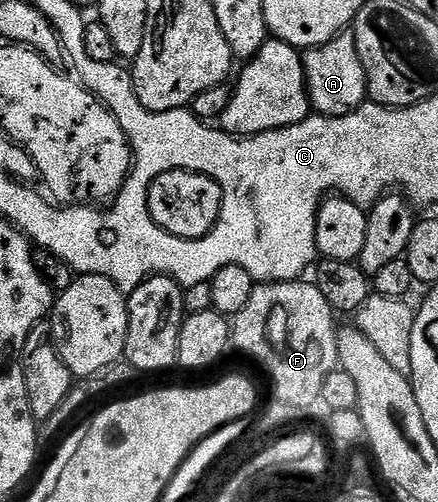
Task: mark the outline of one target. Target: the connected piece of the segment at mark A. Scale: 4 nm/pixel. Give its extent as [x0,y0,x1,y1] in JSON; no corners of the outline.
[301,32,369,118]

